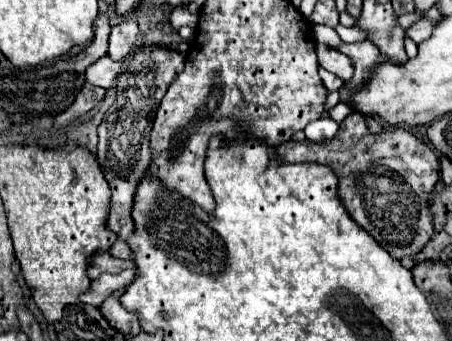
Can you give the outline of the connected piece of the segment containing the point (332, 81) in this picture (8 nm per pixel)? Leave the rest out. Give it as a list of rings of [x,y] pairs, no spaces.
[[[319,68],[319,76],[321,76],[321,80],[323,80],[323,86],[325,86],[329,92],[339,90],[339,88],[343,86],[343,80],[339,80],[335,74],[327,72],[325,68]]]

